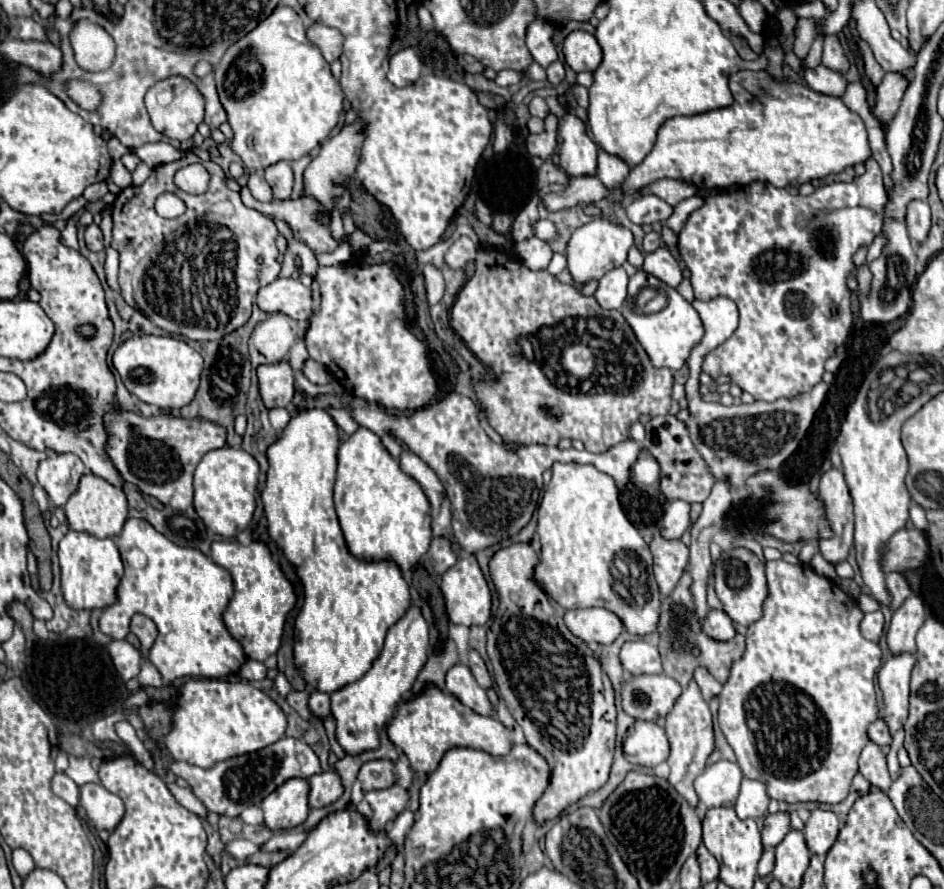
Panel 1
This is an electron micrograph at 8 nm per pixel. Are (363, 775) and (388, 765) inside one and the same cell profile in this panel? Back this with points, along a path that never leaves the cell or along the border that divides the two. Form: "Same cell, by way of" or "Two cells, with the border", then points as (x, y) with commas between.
Same cell, by way of (383, 777)

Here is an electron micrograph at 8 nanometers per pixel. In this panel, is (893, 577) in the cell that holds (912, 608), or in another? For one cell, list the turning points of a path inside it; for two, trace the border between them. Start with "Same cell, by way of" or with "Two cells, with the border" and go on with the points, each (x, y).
Two cells, with the border (890, 613), (894, 613), (896, 610), (898, 610), (898, 608), (902, 606), (902, 604), (913, 594)

